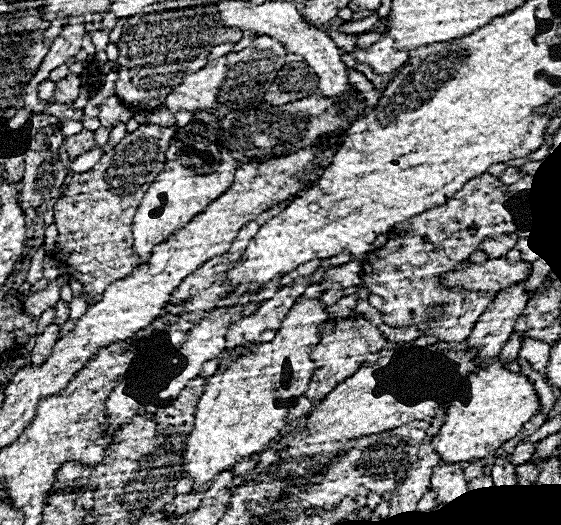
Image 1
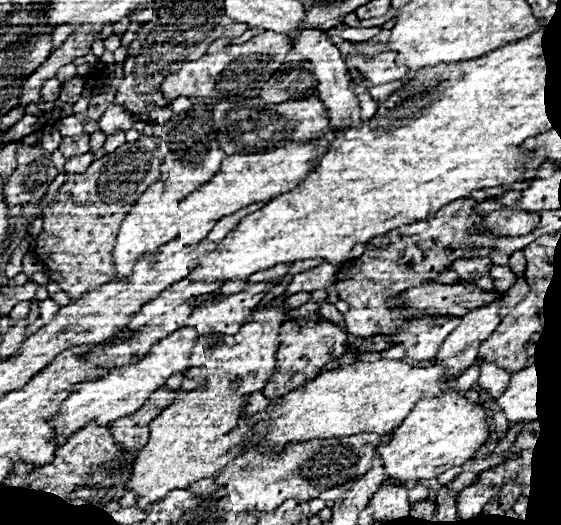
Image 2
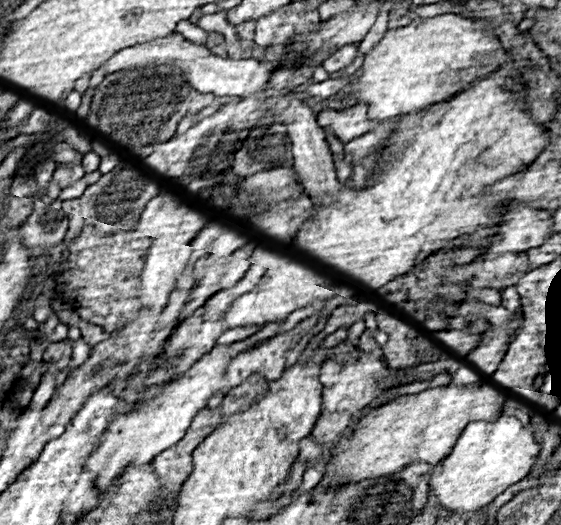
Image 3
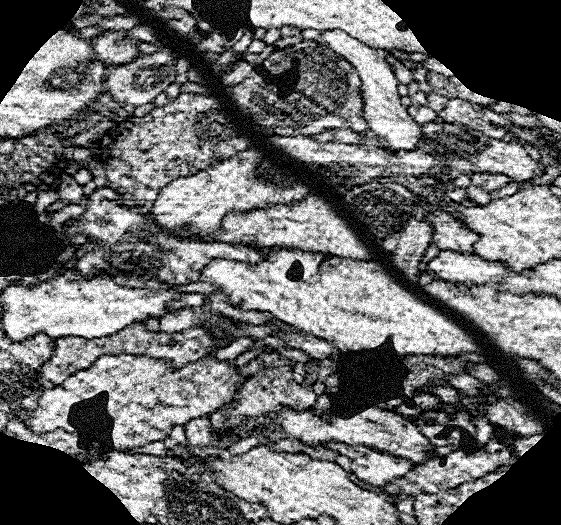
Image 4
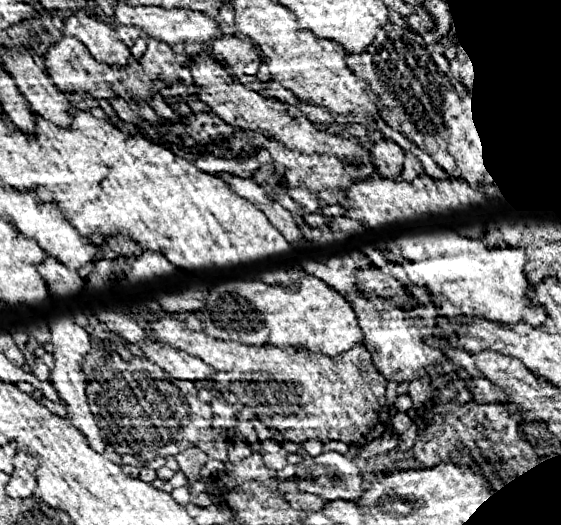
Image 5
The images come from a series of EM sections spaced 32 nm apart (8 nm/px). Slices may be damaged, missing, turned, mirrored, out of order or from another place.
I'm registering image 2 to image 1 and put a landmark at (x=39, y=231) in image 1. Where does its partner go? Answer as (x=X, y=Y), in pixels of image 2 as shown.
(x=24, y=225)

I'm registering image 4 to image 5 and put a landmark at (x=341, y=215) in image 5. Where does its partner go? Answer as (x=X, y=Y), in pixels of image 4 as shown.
(x=230, y=360)

